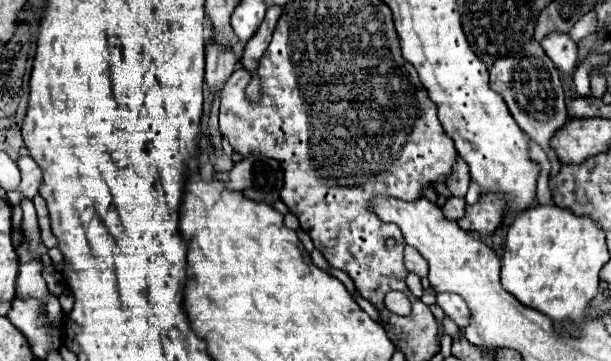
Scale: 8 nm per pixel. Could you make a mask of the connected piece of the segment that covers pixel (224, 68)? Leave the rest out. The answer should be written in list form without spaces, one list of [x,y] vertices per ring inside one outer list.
[[[212,36],[206,40],[205,50],[205,82],[210,90],[218,90],[224,86],[228,76],[236,70],[236,56],[232,48],[228,52],[220,52],[216,44],[212,44]]]

